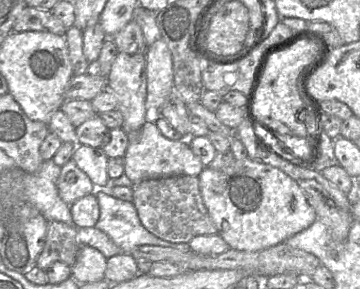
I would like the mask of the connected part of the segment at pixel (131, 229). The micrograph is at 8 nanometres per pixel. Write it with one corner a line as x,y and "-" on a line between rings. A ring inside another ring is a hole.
96,189
94,194
99,205
99,218
94,227
107,234
122,253
130,253
140,245
190,251
186,243
169,242
150,233
141,224
132,202
114,198
108,195
105,189

